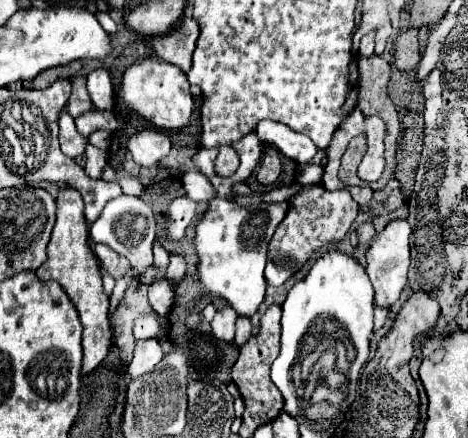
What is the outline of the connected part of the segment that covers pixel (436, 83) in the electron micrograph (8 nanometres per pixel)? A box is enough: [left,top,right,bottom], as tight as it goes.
[423,69,443,99]

